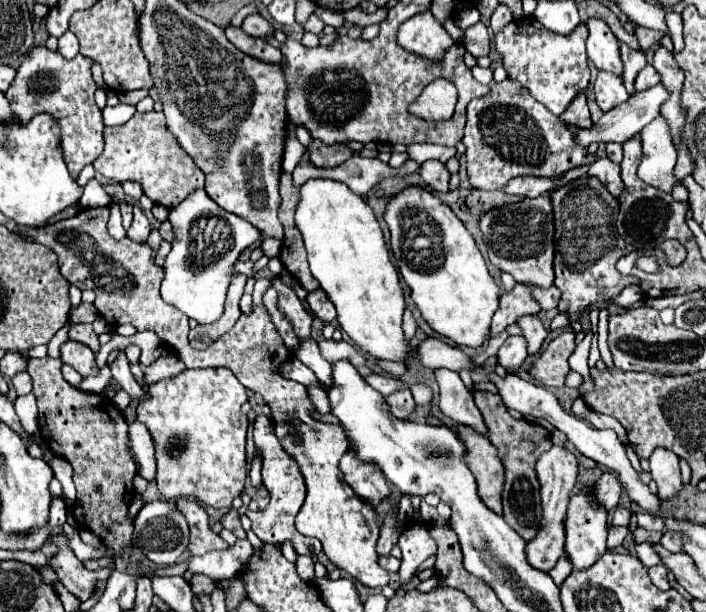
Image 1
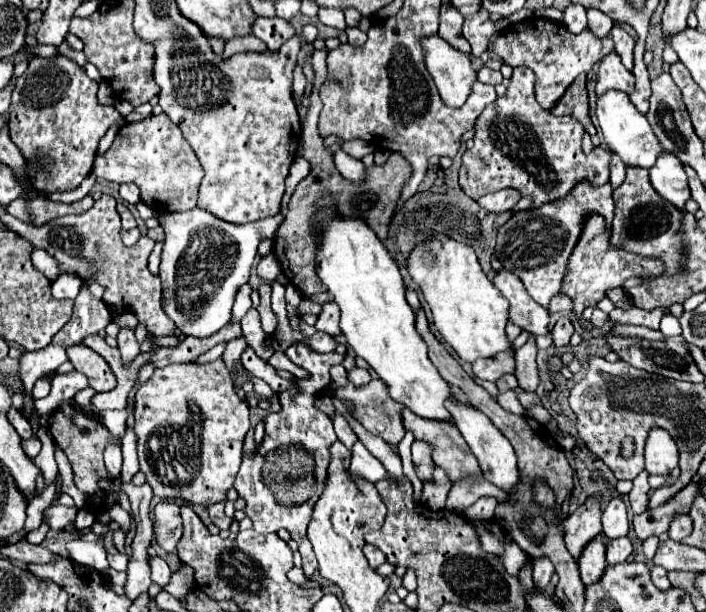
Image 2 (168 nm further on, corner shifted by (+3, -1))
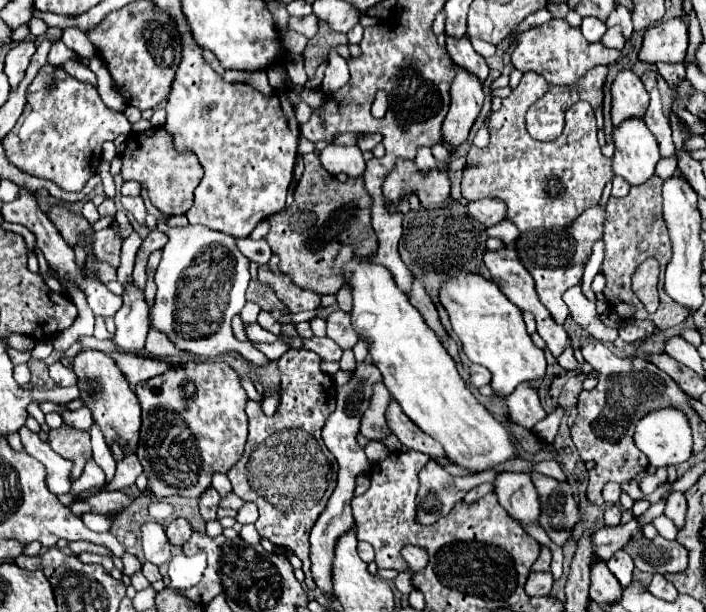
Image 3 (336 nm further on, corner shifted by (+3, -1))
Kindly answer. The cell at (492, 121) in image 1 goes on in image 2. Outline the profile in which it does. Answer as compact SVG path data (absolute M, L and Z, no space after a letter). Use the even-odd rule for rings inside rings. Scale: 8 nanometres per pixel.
M513 68L513 76L509 80L505 96L499 96L495 102L491 102L491 106L487 106L483 114L479 114L479 118L475 120L473 148L469 148L463 154L463 166L459 170L459 186L473 200L479 200L487 192L495 192L501 188L515 188L523 196L531 194L533 206L537 208L565 196L583 178L587 178L597 186L609 182L611 152L599 150L599 152L585 154L581 150L581 138L585 128L573 116L553 116L551 112L545 112L535 102L533 82L535 82L535 76L529 68Z

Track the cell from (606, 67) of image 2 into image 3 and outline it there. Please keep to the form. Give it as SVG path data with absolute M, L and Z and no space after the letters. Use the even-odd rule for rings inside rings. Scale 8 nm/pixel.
M623 70L611 86L611 96L613 96L613 106L611 106L613 126L623 124L627 118L645 116L649 106L649 94L635 72Z

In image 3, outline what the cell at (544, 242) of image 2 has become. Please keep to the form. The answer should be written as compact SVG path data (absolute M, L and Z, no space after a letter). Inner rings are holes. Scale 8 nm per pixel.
M593 206L593 208L587 208L573 222L571 228L565 228L563 234L547 234L547 232L523 234L517 240L517 254L521 256L525 268L531 272L537 286L537 294L557 324L565 324L569 316L567 304L563 302L563 294L567 288L575 286L581 280L583 264L591 254L593 242L603 238L603 224L605 224L605 210L601 210L599 206Z

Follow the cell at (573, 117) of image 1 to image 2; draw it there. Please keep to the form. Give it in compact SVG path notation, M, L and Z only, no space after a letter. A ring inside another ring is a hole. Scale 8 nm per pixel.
M585 74L575 78L575 82L567 88L563 98L551 110L551 114L555 114L555 116L571 114L571 116L579 118L579 122L583 122L585 130L591 136L595 134L595 128L593 128L593 124L589 120L589 102L587 102L587 90L585 90Z

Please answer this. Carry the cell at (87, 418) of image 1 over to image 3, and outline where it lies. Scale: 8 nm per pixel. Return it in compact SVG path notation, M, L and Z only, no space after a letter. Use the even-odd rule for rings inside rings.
M61 426L57 430L49 430L49 446L59 452L63 458L75 462L73 474L79 476L87 460L91 460L91 442L89 434L83 430L75 430L69 426Z

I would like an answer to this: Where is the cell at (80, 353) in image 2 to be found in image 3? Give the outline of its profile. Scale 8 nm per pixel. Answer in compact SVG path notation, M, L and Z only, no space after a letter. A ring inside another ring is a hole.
M83 350L73 360L73 372L77 376L77 388L81 392L79 398L83 400L85 408L91 410L93 422L101 428L107 446L119 446L123 454L135 452L135 446L139 444L141 406L135 390L115 366L115 360L99 350Z

